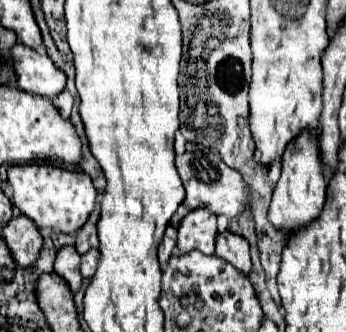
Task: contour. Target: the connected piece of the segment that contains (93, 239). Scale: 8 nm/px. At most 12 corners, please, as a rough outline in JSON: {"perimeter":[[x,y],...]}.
{"perimeter":[[89,222],[77,232],[81,254],[97,248],[97,224]]}

